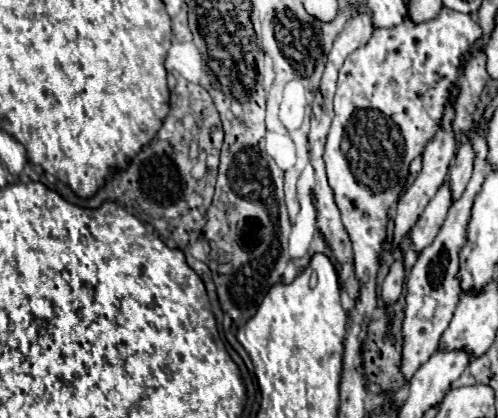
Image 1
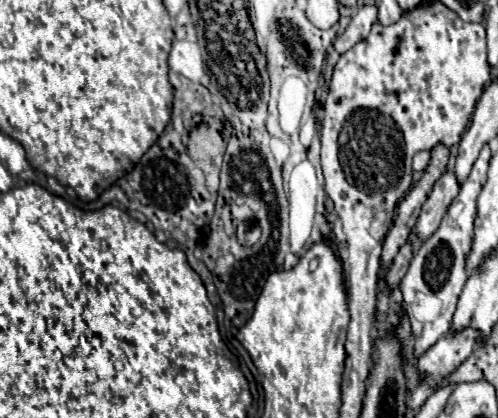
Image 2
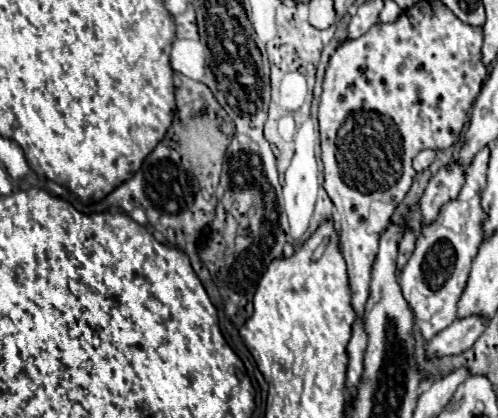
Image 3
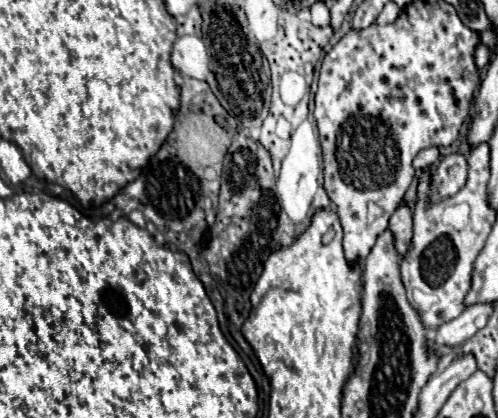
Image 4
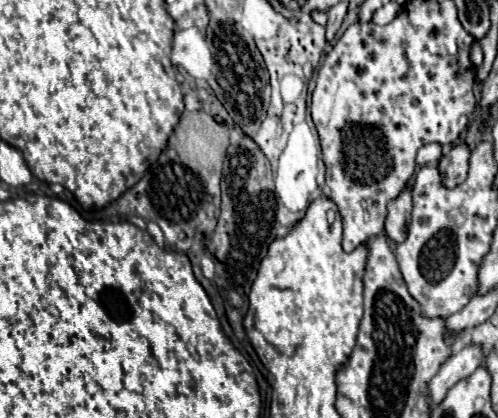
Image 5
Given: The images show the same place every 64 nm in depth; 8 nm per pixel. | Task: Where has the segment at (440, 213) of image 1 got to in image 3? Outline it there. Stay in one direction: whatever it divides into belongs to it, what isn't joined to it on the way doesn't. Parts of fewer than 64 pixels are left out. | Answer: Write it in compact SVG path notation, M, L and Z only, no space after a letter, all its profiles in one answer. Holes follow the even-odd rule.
M460 164L442 166L428 182L424 196L420 200L420 212L422 212L422 224L432 224L436 220L436 212L448 202L454 200L460 194L460 188L464 184L464 172Z

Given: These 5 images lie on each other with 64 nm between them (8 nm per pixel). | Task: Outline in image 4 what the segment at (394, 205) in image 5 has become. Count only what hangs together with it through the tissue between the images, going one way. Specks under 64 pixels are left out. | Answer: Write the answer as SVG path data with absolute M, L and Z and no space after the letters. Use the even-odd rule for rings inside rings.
M398 206L398 210L390 216L390 230L394 232L398 256L404 258L404 252L412 242L412 212L408 206Z

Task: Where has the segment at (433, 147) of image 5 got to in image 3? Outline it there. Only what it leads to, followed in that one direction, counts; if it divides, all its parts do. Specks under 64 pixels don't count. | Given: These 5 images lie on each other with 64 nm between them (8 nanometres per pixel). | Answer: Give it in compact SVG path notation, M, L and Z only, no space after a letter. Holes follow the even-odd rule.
M422 150L416 158L414 158L414 170L420 172L420 170L426 170L436 158L436 152L434 150Z

